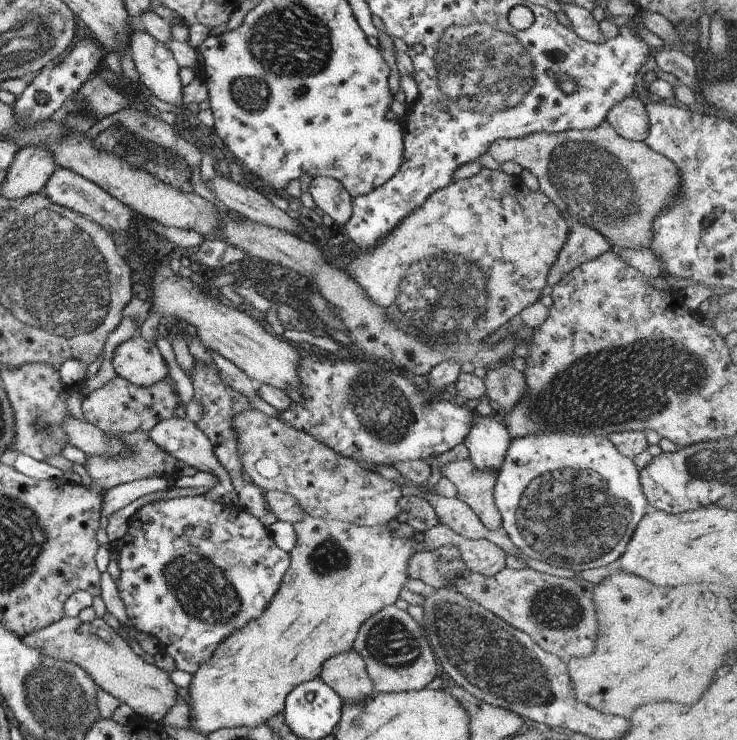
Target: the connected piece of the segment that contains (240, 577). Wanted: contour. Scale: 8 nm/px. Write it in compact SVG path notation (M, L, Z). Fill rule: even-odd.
M204 496L174 498L174 500L162 500L148 504L138 510L129 520L129 528L122 538L122 550L118 558L119 577L115 580L116 589L120 598L126 605L128 620L138 630L156 637L160 641L160 649L163 653L172 657L176 663L176 669L194 675L199 666L210 662L219 645L228 639L233 633L244 629L251 621L257 620L265 612L265 608L271 604L272 598L280 589L283 577L290 567L290 556L281 550L271 538L268 528L264 527L260 520L245 512L240 506L226 506L221 503L207 500Z

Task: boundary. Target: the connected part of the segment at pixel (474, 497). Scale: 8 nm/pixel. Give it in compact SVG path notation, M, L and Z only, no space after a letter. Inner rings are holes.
M468 458L444 464L440 473L456 486L456 498L468 504L487 530L496 532L502 528L501 515L493 498L498 474L496 469L478 469Z

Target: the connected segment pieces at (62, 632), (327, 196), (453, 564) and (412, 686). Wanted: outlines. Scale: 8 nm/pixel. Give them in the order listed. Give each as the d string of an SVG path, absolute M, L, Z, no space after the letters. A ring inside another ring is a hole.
M63 617L44 629L20 638L27 646L38 648L43 654L79 665L98 688L120 703L126 703L136 715L162 723L177 703L178 687L171 682L169 674L134 654L127 642L102 619L82 622L78 617Z
M330 176L314 177L308 192L316 208L328 214L334 224L345 226L348 223L353 214L352 197L338 180Z
M444 546L430 552L413 553L407 576L440 589L450 587L459 577L466 575L467 570L460 550L456 546Z
M386 605L362 624L353 650L364 660L376 692L420 691L442 674L429 642L429 637L421 632L420 625L407 610Z

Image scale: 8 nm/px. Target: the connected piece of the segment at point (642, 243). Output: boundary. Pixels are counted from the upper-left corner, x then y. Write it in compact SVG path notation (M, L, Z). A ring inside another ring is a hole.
M606 119L597 128L589 130L541 131L518 139L499 139L490 146L488 152L500 164L516 162L523 170L532 172L539 181L540 191L561 212L567 212L576 223L600 232L617 250L649 248L653 219L673 201L673 196L679 191L677 167L667 157L651 150L644 141L632 141L619 136Z

